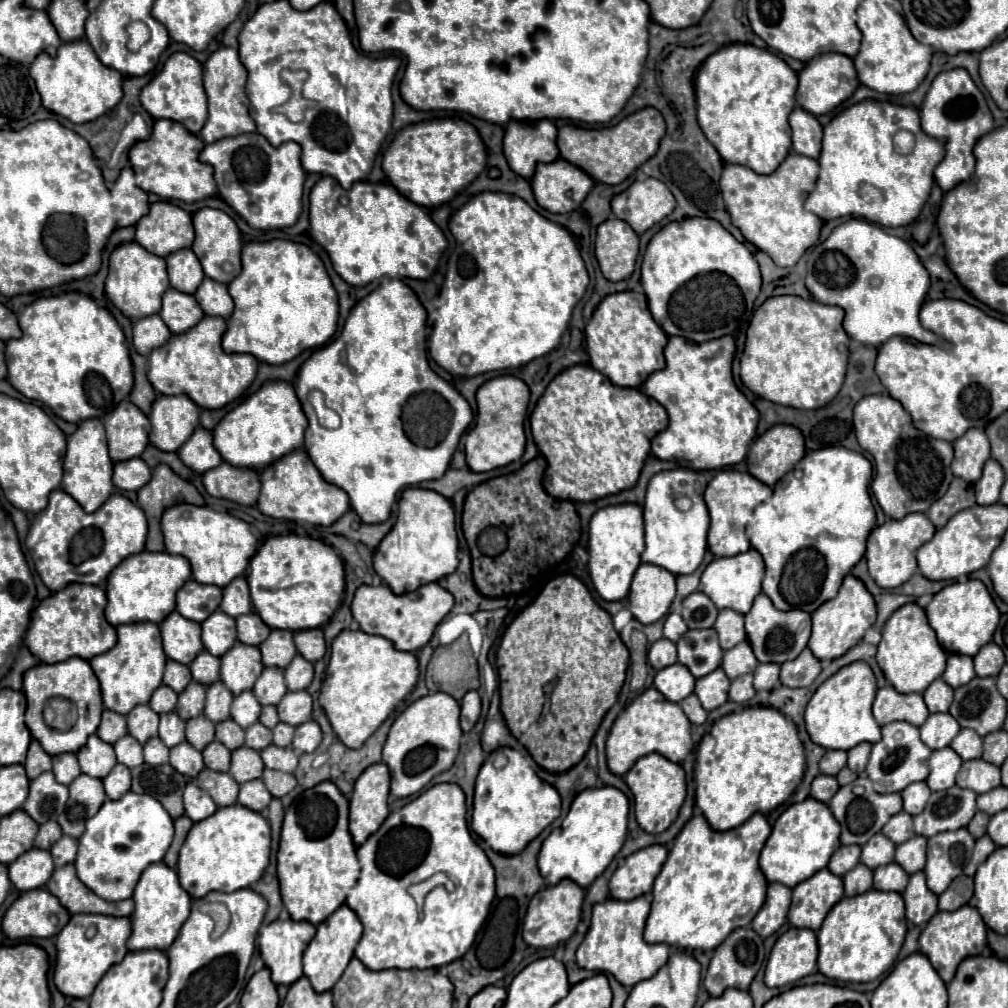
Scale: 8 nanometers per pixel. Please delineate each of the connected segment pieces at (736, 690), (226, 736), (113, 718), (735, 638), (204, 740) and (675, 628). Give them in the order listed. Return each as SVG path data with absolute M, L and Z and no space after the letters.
M744 674L744 676L736 678L736 680L730 684L728 698L730 698L732 702L748 702L754 694L756 694L756 690L754 690L754 686L752 686L752 674Z
M224 720L216 724L216 740L222 742L228 750L236 750L244 744L244 730L234 720Z
M104 710L102 722L100 722L96 734L100 736L100 740L114 744L116 740L120 740L120 736L126 734L126 718L122 714L112 712L112 710Z
M720 610L718 620L714 624L714 630L720 636L720 646L722 650L730 650L736 644L746 640L746 630L744 630L744 616L734 612L734 610Z
M198 716L186 722L186 742L196 750L204 750L214 742L214 724L206 716Z
M672 612L666 616L666 622L664 622L664 638L672 640L672 642L678 642L680 636L684 636L684 632L688 630L688 626L684 624L682 616Z

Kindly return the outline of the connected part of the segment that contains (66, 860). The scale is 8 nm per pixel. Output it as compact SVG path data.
M62 836L50 850L52 858L54 858L54 866L60 868L64 864L72 864L76 860L76 850L78 850L78 842L72 836Z

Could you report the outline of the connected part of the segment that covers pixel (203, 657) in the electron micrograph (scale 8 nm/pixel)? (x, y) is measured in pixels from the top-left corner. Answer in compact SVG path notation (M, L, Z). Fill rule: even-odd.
M206 650L190 664L190 672L192 672L192 678L198 682L198 684L214 684L218 680L218 674L220 674L220 660L212 654L208 654Z

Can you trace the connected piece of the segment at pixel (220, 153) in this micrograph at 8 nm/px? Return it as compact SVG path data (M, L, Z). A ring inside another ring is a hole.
M252 132L206 144L198 158L214 168L222 200L240 214L250 228L274 230L296 224L302 210L302 186L306 178L296 142L284 142L274 148L262 134Z

